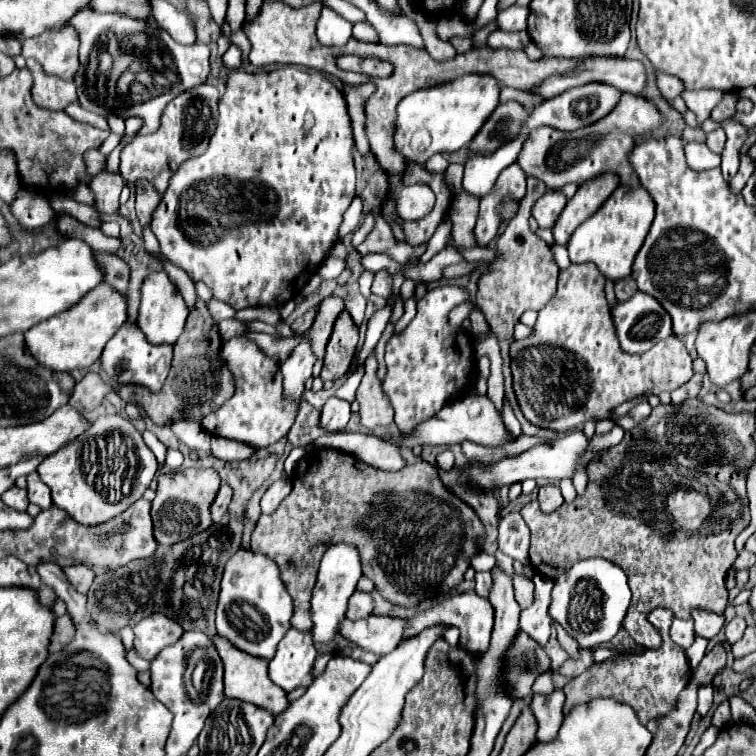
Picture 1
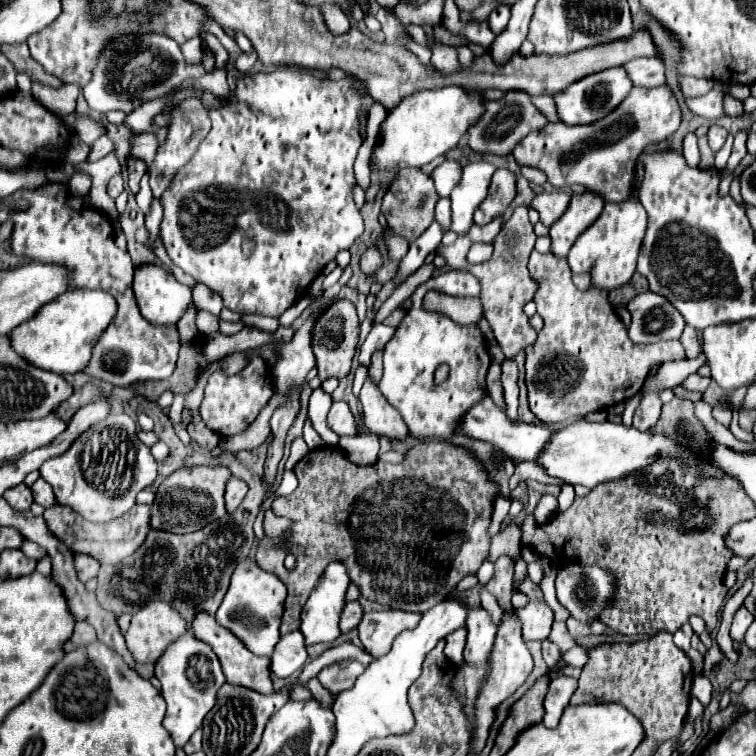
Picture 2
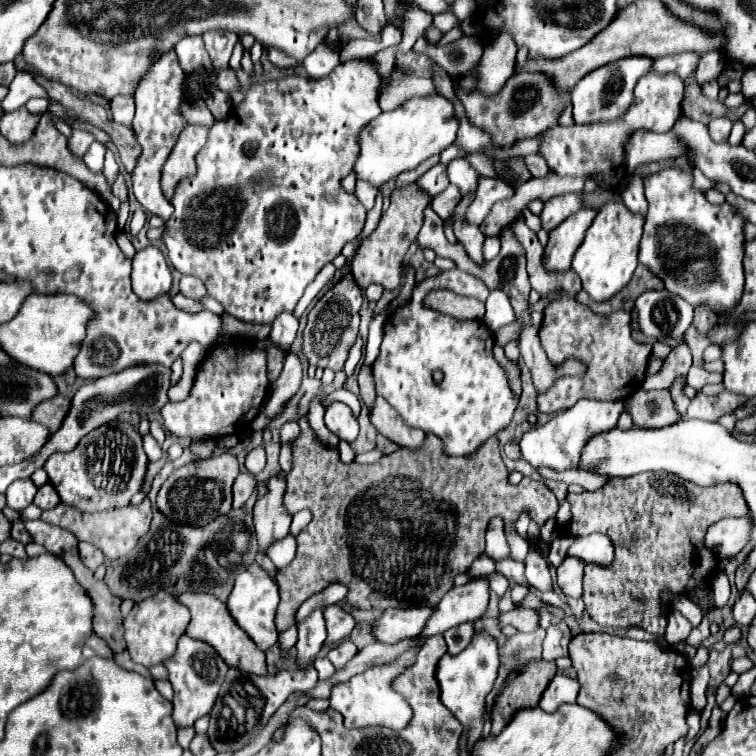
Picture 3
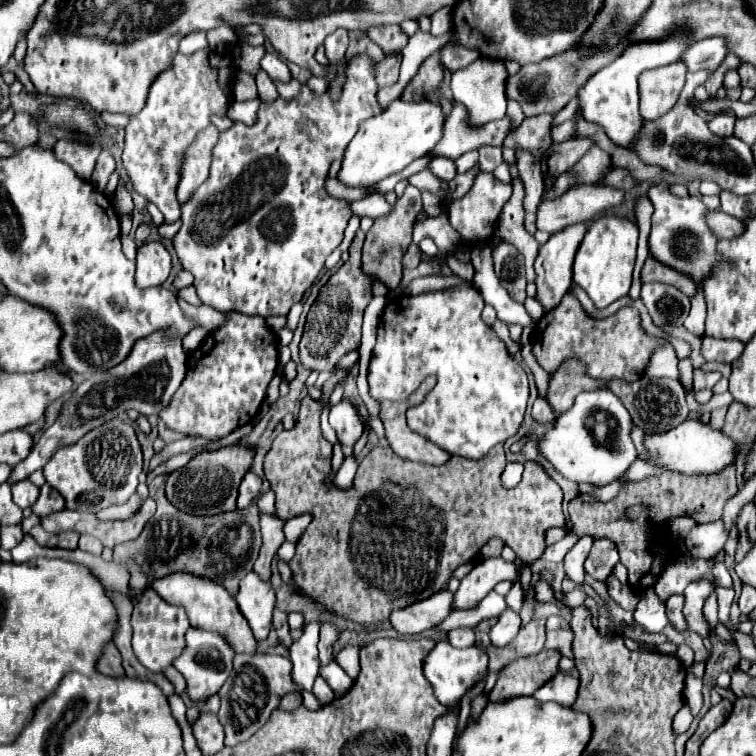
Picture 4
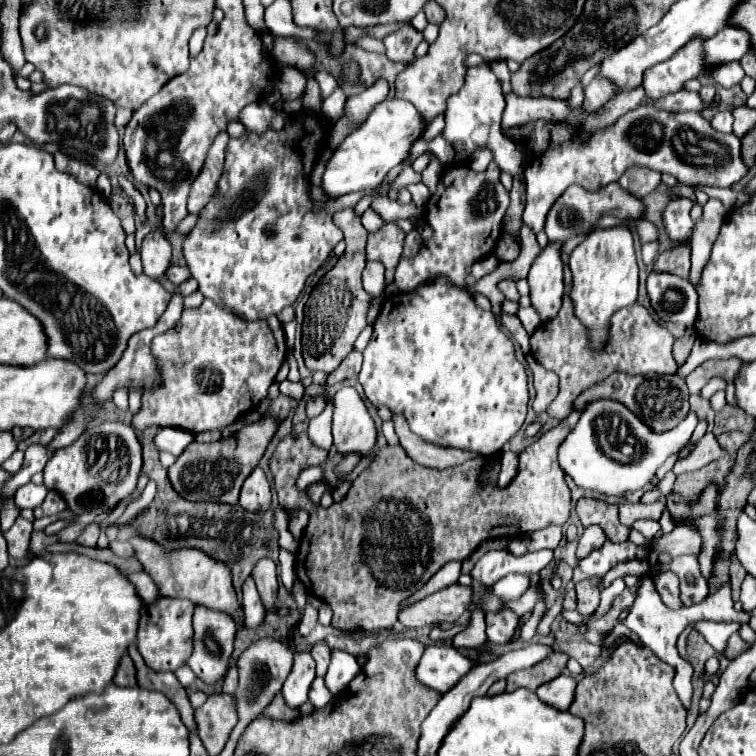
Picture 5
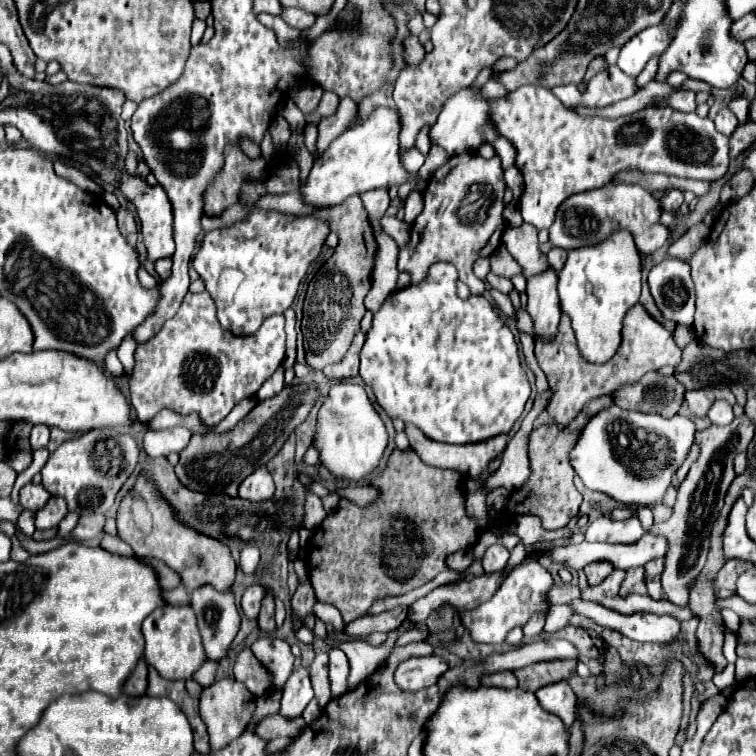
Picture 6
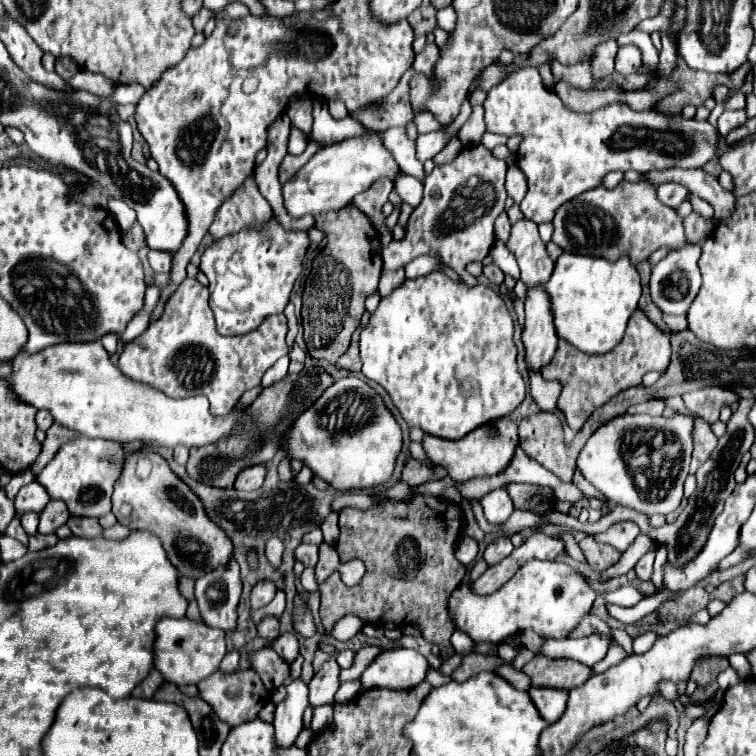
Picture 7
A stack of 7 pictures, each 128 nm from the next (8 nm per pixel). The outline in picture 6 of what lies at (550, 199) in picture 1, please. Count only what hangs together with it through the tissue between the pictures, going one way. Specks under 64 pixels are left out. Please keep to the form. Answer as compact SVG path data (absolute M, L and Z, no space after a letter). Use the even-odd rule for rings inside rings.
M610 182L604 188L580 192L564 200L550 228L550 242L558 248L574 250L574 248L584 248L584 246L596 246L608 240L612 232L616 230L628 230L634 236L640 254L652 254L666 242L670 234L670 230L662 226L660 216L662 216L660 202L648 190L634 184Z

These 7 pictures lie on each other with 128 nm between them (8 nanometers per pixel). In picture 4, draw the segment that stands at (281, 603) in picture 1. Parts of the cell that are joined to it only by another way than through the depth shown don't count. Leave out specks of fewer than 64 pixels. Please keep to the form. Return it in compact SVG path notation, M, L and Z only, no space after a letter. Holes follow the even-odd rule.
M248 572L242 578L236 602L240 606L240 612L244 612L256 640L264 640L268 636L274 600L276 598L272 586L262 582L254 572Z

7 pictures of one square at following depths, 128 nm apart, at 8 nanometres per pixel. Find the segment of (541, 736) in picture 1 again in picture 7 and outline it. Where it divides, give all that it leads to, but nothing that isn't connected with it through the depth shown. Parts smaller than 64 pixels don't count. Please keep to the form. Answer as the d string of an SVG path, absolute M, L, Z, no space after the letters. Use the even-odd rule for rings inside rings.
M530 688L528 690L534 706L538 708L540 716L552 724L556 722L564 710L566 710L566 700L568 700L568 692L566 690L556 690L556 688Z

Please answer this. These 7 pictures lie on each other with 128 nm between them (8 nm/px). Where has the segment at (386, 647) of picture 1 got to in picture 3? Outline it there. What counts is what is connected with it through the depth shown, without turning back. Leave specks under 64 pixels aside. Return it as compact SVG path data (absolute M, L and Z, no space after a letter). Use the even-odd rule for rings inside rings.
M418 604L410 608L388 608L380 620L374 622L374 636L380 642L394 644L400 638L416 636L432 616L434 608Z

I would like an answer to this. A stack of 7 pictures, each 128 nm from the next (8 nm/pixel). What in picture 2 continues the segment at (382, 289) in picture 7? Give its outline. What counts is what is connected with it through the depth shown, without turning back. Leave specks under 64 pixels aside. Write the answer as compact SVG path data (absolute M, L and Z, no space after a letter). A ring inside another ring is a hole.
M404 168L398 170L398 176L394 180L394 184L388 188L388 192L384 194L384 202L382 202L382 212L388 220L388 228L406 238L406 240L416 240L434 220L434 204L438 200L438 194L434 190L434 182L430 176L422 174L418 168ZM370 246L360 258L360 270L368 276L374 276L382 266L382 258L376 258L376 246Z

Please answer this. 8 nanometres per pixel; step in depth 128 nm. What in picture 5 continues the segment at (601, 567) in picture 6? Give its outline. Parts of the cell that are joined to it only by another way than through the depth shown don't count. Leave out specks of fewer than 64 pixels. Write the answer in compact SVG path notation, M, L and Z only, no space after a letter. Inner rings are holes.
M592 576L592 578L586 578L582 582L576 584L576 594L578 594L578 612L582 616L588 616L594 612L594 608L598 606L600 602L600 588L602 584L602 576Z

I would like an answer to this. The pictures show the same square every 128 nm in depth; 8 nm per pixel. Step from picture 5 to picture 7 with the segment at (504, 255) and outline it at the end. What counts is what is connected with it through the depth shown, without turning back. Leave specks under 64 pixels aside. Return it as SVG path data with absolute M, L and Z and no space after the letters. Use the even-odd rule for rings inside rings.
M522 218L520 222L512 224L510 238L506 246L516 254L522 282L526 286L544 286L554 270L554 262L548 256L546 244L538 234L536 222Z

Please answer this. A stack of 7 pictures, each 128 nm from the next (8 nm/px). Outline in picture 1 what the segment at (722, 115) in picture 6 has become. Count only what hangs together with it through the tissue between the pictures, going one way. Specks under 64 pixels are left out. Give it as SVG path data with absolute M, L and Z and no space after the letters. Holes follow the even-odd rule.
M722 128L714 130L708 134L708 140L706 140L706 146L714 152L714 154L720 154L724 150L724 142L726 142L726 134Z

